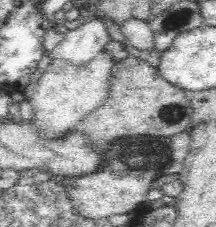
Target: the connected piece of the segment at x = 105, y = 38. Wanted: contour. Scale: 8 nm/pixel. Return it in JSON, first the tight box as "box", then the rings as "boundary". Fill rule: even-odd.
{"box":[51,20,111,68],"boundary":[[[90,20],[65,32],[63,39],[51,52],[52,58],[79,68],[89,64],[93,58],[104,53],[104,48],[111,40],[105,24],[98,20]]]}

